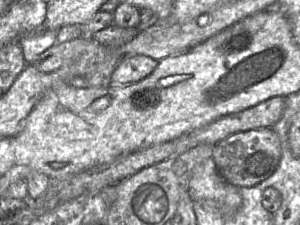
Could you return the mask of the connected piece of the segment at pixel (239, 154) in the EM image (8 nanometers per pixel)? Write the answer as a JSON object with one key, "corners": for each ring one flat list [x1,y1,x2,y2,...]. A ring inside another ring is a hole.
{"corners":[[271,128,239,132,214,145,212,158,227,183,239,188,253,187,268,179,277,169,281,158,280,141]]}

